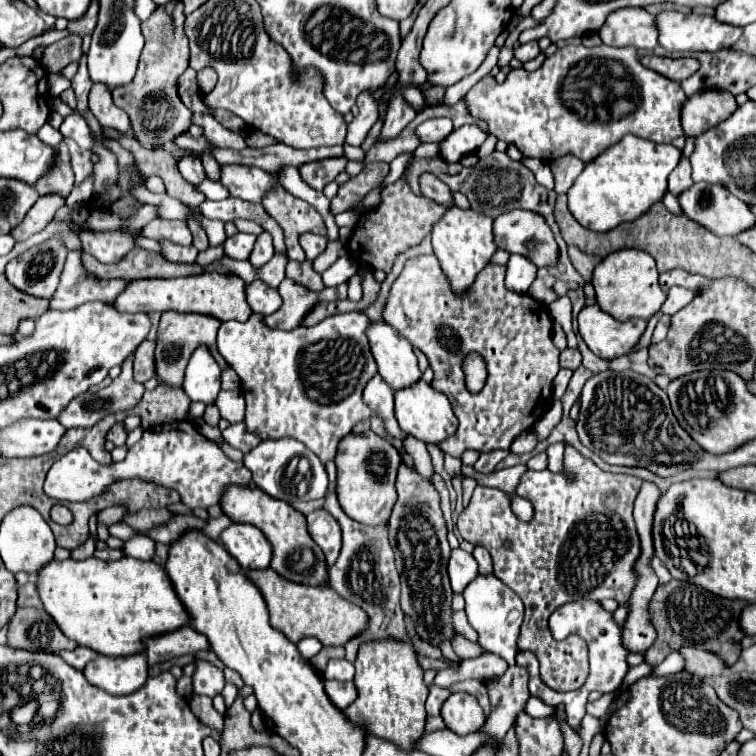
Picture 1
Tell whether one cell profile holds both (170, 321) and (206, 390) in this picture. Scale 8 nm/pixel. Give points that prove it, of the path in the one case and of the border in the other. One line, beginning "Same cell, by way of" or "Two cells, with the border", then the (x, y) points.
Two cells, with the border (182, 388), (185, 371), (195, 349), (199, 345), (205, 344), (215, 351)

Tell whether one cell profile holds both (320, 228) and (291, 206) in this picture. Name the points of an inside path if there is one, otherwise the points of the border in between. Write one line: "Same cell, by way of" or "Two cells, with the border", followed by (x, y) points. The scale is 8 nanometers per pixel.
Same cell, by way of (300, 220)

